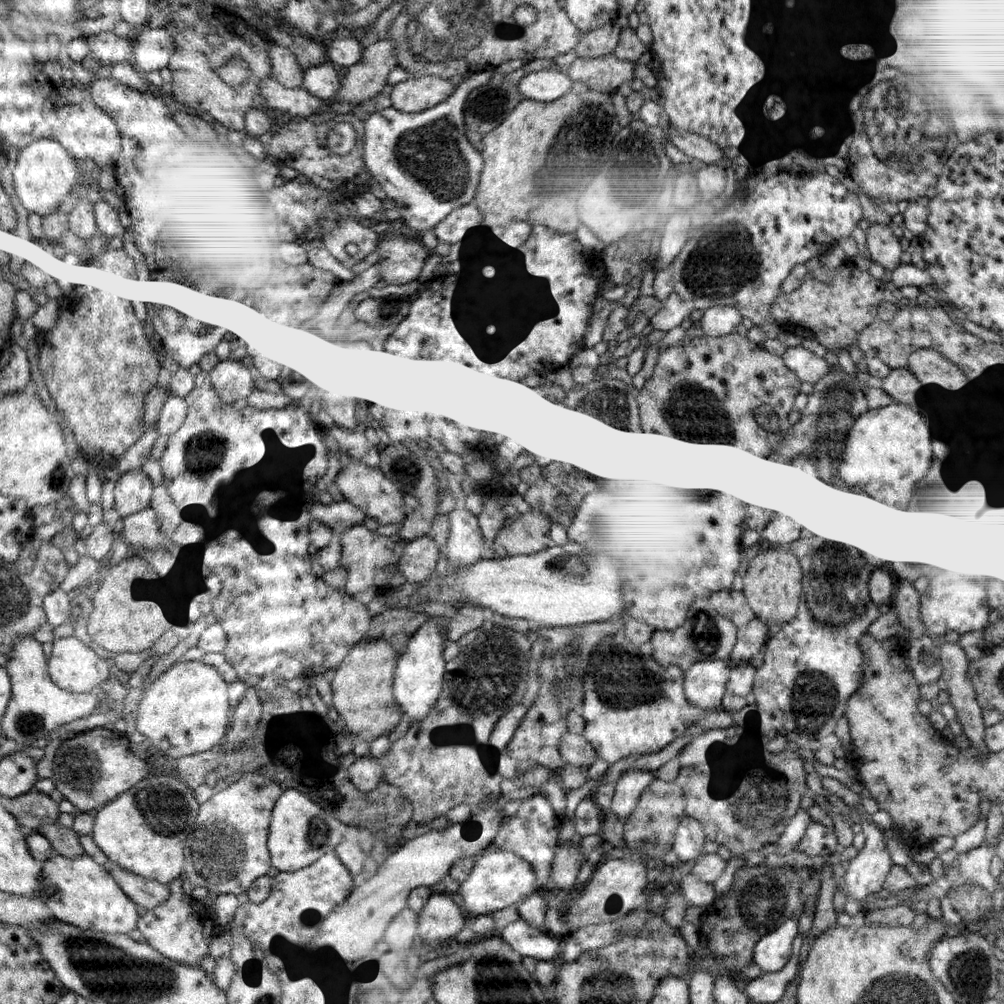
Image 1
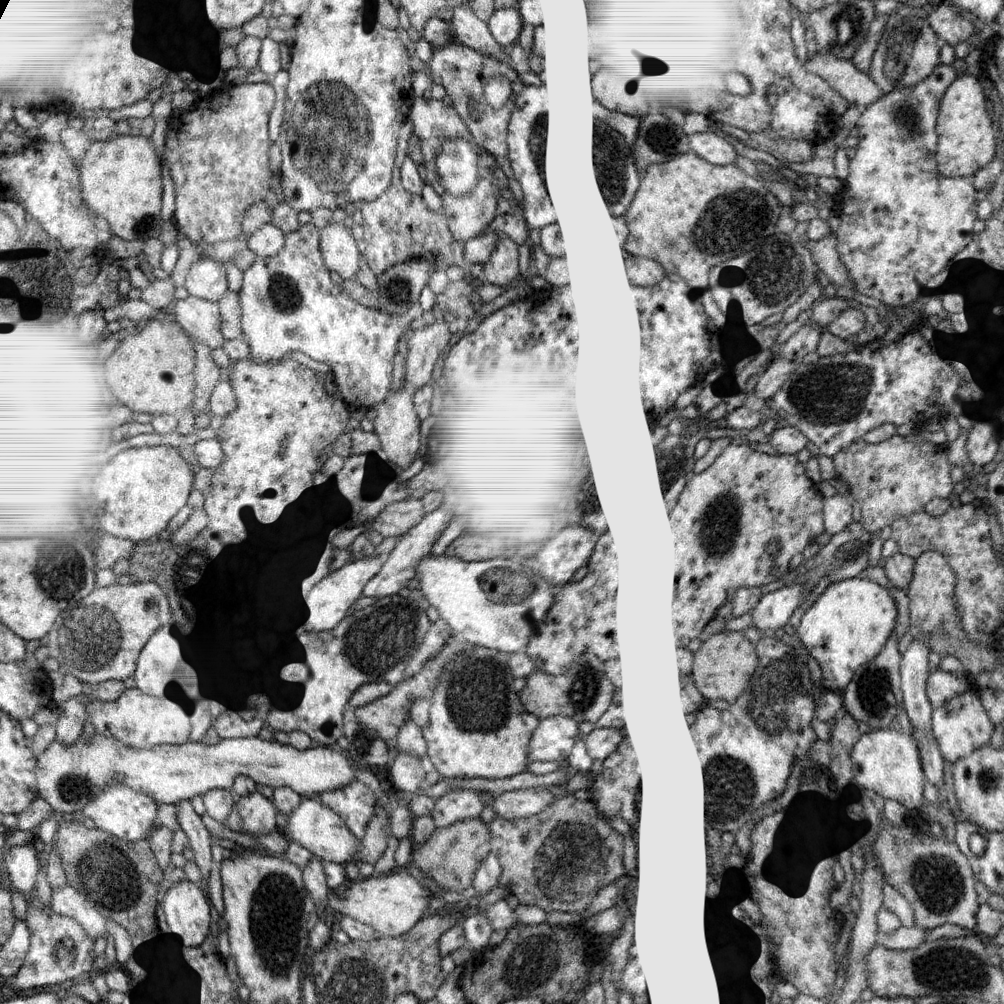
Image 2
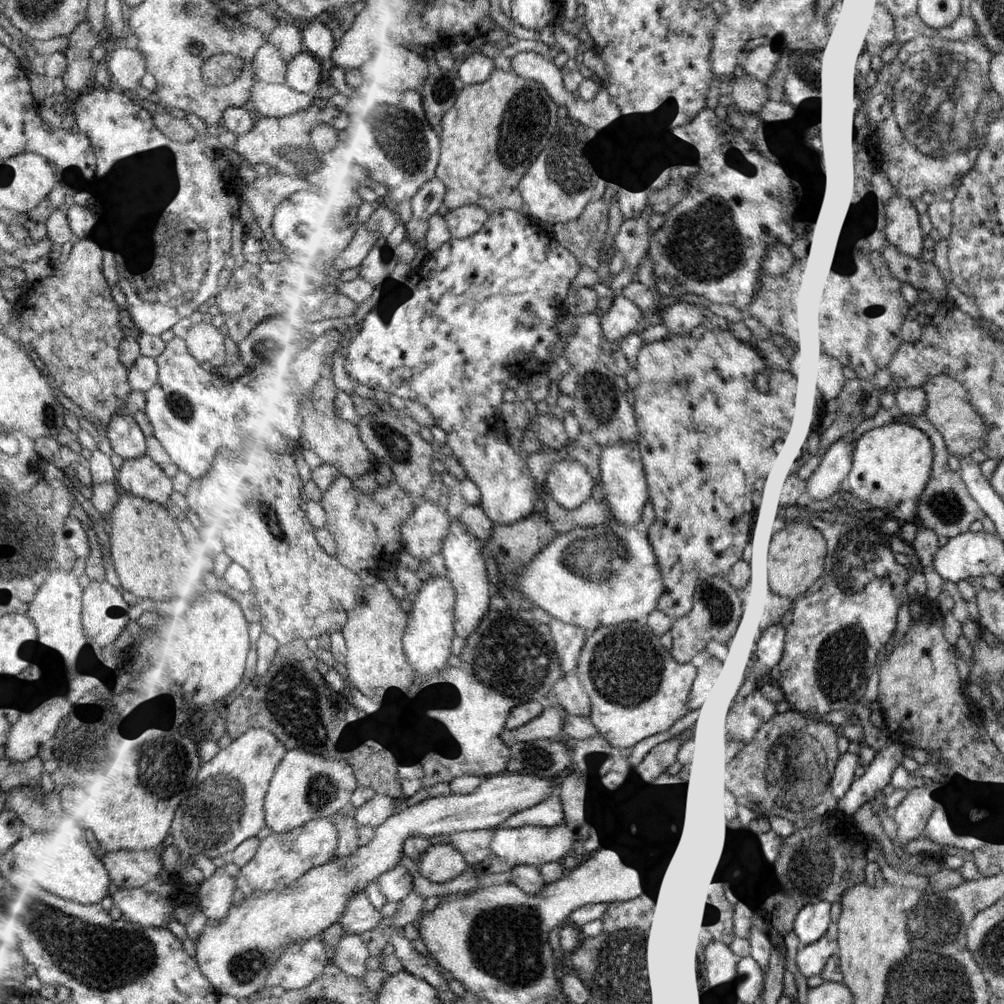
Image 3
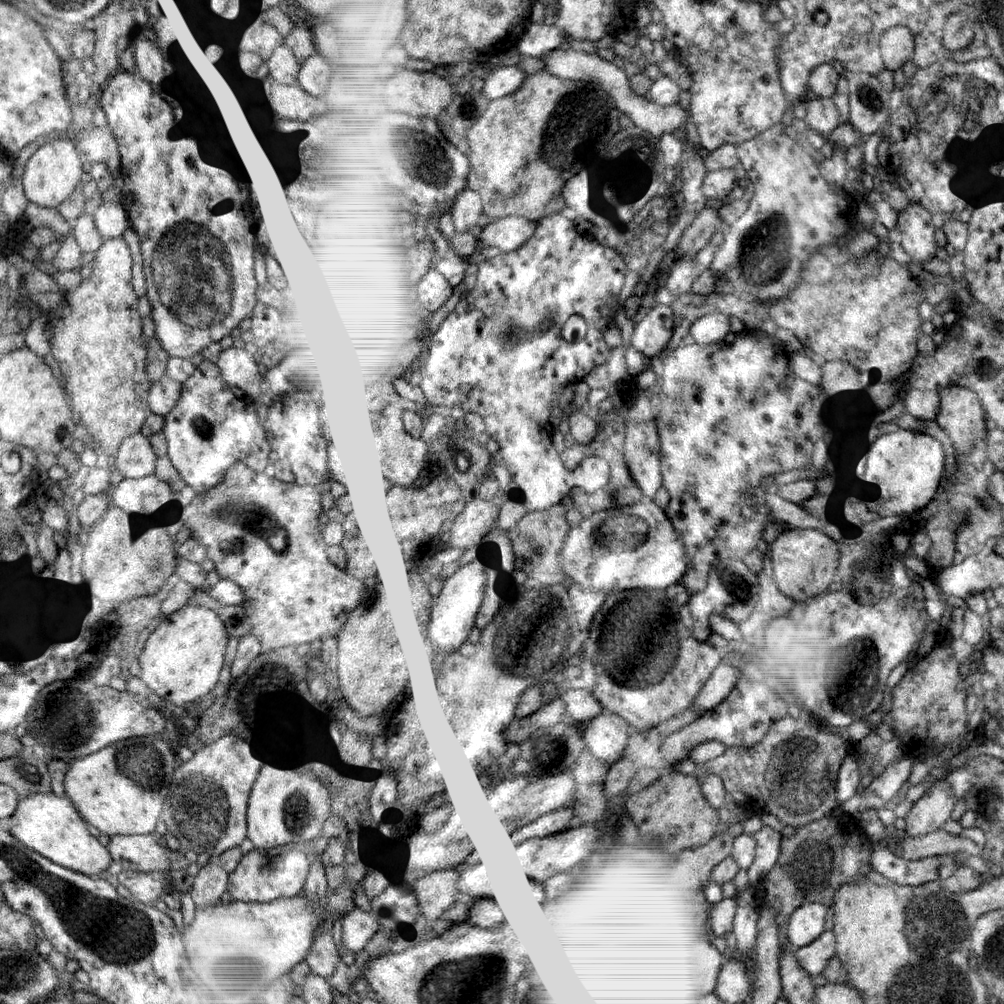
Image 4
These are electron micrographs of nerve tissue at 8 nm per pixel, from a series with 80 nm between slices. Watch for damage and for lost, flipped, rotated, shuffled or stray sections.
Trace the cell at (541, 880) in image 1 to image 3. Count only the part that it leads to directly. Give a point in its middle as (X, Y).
(548, 816)

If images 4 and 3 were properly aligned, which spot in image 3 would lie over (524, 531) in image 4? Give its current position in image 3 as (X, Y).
(493, 546)

